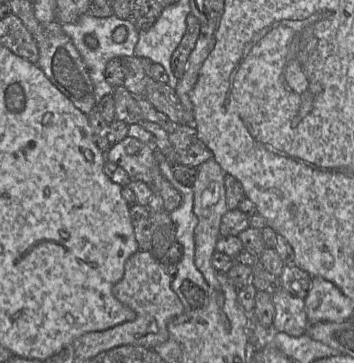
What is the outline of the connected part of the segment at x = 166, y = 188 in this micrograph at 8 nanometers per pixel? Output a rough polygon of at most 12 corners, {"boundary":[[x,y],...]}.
{"boundary":[[127,136],[106,160],[159,193],[168,213],[182,194],[162,175],[152,144]]}

